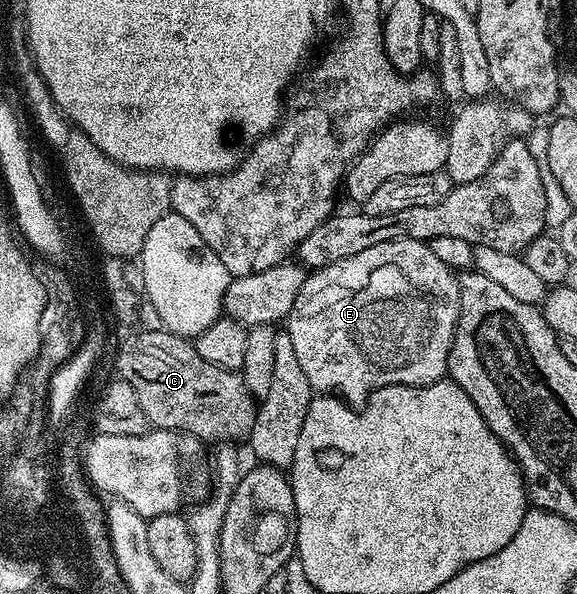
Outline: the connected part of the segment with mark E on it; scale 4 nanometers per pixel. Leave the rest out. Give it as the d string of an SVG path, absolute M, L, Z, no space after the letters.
M387 240L378 242L378 246L370 246L358 254L350 254L350 258L342 258L342 262L334 262L325 268L318 268L307 273L305 284L298 291L293 308L286 319L286 331L294 346L294 354L305 372L313 390L320 394L331 394L340 397L346 404L363 406L368 397L391 384L405 384L421 388L424 384L433 384L448 376L448 359L450 346L454 342L456 323L460 317L460 282L457 273L448 268L445 262L430 250L427 242L422 240Z

